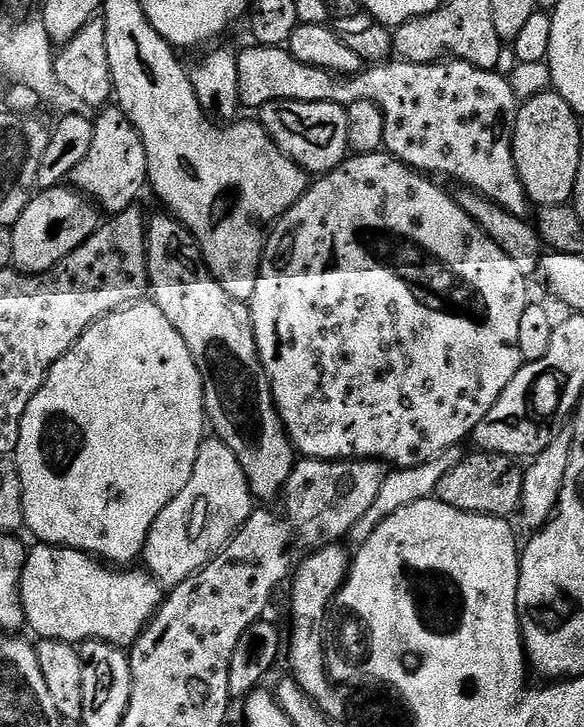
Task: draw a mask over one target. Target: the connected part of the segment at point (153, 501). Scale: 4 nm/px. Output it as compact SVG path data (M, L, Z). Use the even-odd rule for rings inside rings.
M145 298L139 304L129 304L127 308L95 320L74 342L71 350L62 358L58 358L58 362L54 362L54 366L48 371L46 382L40 387L38 394L30 398L30 406L26 406L26 414L22 418L18 446L14 453L14 472L20 482L20 507L24 509L27 531L32 531L40 544L72 548L76 552L91 554L112 566L131 565L128 563L143 553L150 526L154 526L158 514L162 514L162 510L166 510L166 506L180 493L182 486L190 482L194 462L200 453L200 441L205 439L205 436L202 378L198 374L198 366L194 366L194 358L190 358L186 342L182 342L182 334L178 334L178 330L174 330L174 326L166 322L166 314L162 314L162 310L158 310L158 306L153 304L151 299Z

